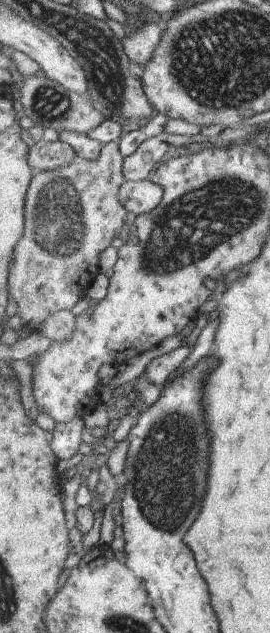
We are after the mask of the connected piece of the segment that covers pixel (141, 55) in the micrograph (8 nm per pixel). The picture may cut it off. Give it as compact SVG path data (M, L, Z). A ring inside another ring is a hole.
M144 20L144 27L139 31L130 32L126 37L131 37L124 43L129 57L142 67L146 67L149 61L154 57L155 49L160 45L163 36L163 25Z

